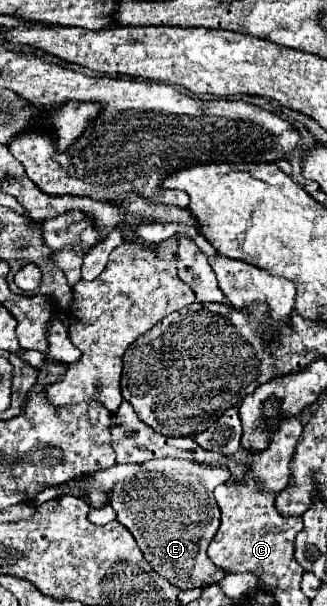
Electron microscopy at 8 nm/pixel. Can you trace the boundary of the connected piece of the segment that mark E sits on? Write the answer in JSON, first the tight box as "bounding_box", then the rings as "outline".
{"bounding_box":[109,458,229,590],"outline":[[[161,458],[145,462],[135,478],[117,482],[109,492],[117,522],[133,534],[153,570],[179,590],[205,588],[225,578],[225,572],[209,560],[207,546],[219,526],[219,506],[213,498],[213,490],[217,484],[227,482],[227,478],[229,472],[219,466],[211,468]]]}

